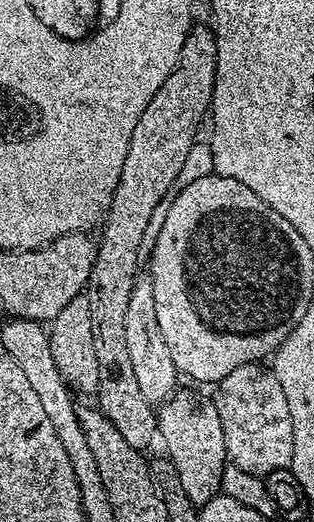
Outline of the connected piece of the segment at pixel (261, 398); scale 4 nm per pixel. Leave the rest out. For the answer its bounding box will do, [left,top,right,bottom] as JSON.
[213,362,293,478]

